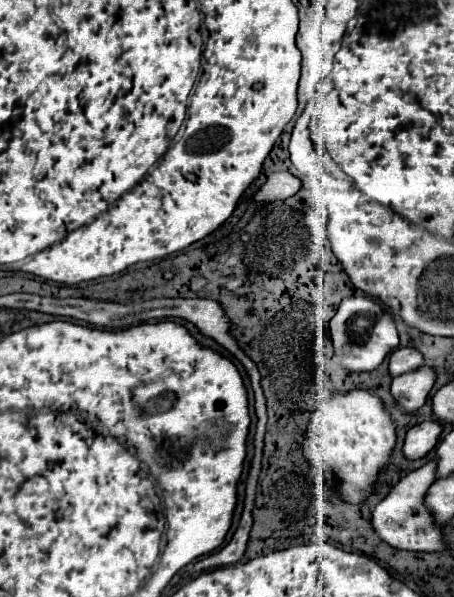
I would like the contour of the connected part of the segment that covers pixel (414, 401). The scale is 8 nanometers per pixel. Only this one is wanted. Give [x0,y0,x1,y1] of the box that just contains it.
[390,366,434,412]

